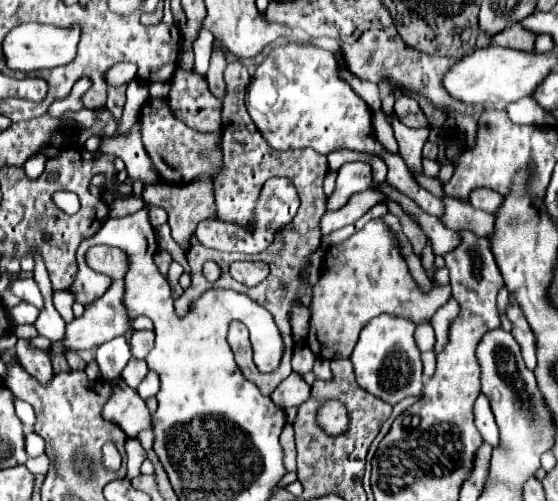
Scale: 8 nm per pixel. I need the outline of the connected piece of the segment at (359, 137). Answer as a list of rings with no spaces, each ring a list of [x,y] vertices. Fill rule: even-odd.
[[[285,44],[281,48],[275,48],[257,68],[247,88],[247,110],[263,138],[271,144],[271,148],[313,148],[315,152],[325,156],[333,150],[343,148],[379,154],[389,168],[387,182],[391,186],[415,200],[419,208],[423,208],[423,212],[437,218],[445,214],[443,202],[411,178],[403,158],[399,154],[385,152],[383,146],[377,142],[371,124],[371,110],[343,80],[337,78],[335,58],[329,50],[297,44]]]

